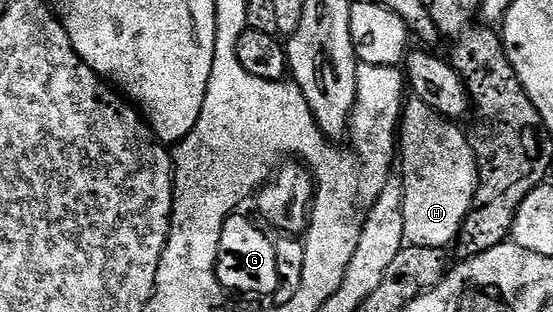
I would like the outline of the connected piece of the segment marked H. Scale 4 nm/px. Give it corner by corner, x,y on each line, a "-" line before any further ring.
410,97
404,103
401,111
401,124
399,127
399,173
401,182
405,186
403,196
403,232
405,233
406,243
410,246
422,246
423,248
449,248
457,241
458,234
461,233
461,225
467,216
467,212
473,207
473,197
477,194
477,157
469,149
469,140
466,131
460,130
456,121
444,118
431,104
423,104
423,100

